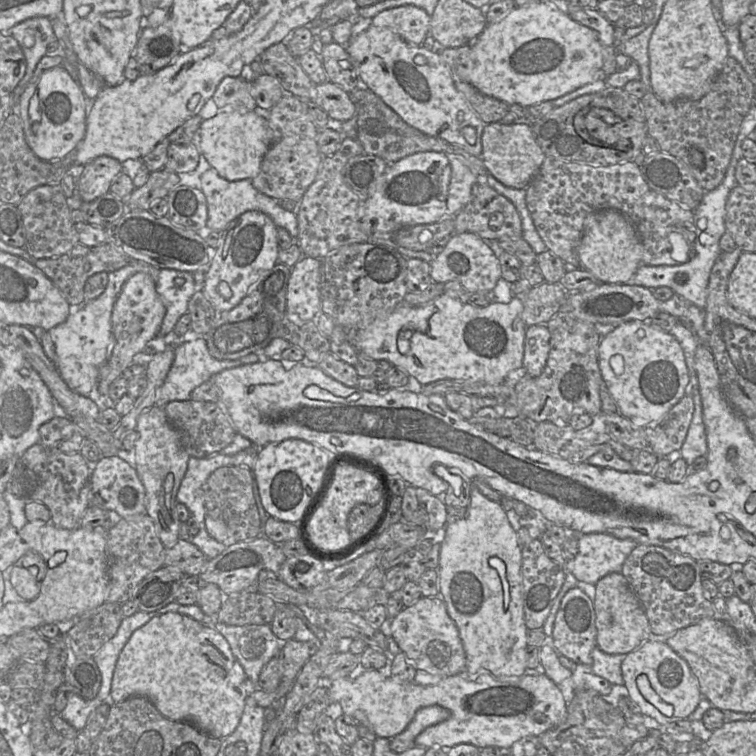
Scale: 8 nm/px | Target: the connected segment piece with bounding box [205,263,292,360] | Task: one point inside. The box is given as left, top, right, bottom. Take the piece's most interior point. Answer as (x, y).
(249, 327)

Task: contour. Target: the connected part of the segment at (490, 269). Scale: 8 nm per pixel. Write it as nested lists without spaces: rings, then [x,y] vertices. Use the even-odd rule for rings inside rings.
[[[454,233],[444,250],[430,263],[430,277],[436,283],[458,281],[473,293],[487,292],[493,290],[500,279],[501,266],[489,242],[474,233]]]

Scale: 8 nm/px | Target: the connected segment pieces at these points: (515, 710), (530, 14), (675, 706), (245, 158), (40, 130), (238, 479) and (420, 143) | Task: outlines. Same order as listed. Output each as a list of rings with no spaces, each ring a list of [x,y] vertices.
[[[364,670],[355,679],[341,677],[328,682],[330,702],[341,705],[343,714],[353,717],[358,724],[368,727],[377,737],[392,739],[408,726],[415,713],[423,707],[439,705],[450,711],[445,721],[424,729],[416,738],[415,746],[422,748],[440,747],[447,749],[458,744],[471,744],[479,749],[498,747],[509,749],[522,738],[536,738],[544,732],[561,725],[567,718],[568,703],[557,685],[545,674],[519,677],[493,677],[490,674],[468,676],[465,671],[441,678],[437,682],[420,684],[417,682],[396,682],[391,677],[384,678],[378,670]]]
[[[545,1],[515,6],[501,20],[487,24],[470,44],[470,52],[458,65],[457,73],[482,94],[507,105],[519,104],[525,107],[553,101],[600,78],[605,80],[598,33]]]
[[[650,638],[643,642],[626,655],[621,669],[626,696],[645,716],[655,719],[660,726],[686,719],[702,698],[697,677],[688,663],[668,646],[665,639]]]
[[[221,110],[214,117],[202,120],[192,143],[211,168],[228,181],[252,180],[260,172],[269,143],[267,120],[257,112]]]
[[[62,66],[46,70],[36,82],[29,82],[12,112],[17,113],[23,121],[27,144],[35,155],[44,161],[62,159],[75,150],[84,138],[87,118],[86,96],[80,84]]]
[[[224,466],[216,469],[204,485],[206,514],[223,520],[237,542],[252,540],[262,534],[262,521],[253,494],[253,472],[248,467]]]
[[[361,78],[358,81],[357,89],[366,90],[366,95],[356,103],[356,110],[352,118],[342,123],[340,133],[345,138],[359,141],[363,146],[364,154],[379,156],[388,163],[395,163],[404,157],[419,152],[435,151],[454,154],[454,148],[457,148],[457,145],[424,134],[408,125],[378,95],[369,90]]]

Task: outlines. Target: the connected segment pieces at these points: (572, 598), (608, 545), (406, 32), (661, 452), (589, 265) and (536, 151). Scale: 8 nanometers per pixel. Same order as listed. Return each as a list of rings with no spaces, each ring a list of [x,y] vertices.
[[[578,586],[571,588],[564,595],[556,613],[551,642],[555,650],[577,665],[590,667],[592,651],[596,647],[594,602],[589,595]]]
[[[574,533],[578,539],[578,553],[574,559],[567,560],[563,568],[570,571],[577,581],[592,585],[610,573],[621,573],[626,558],[638,545],[632,539],[618,539],[606,533]]]
[[[402,5],[385,9],[371,19],[371,25],[388,28],[405,41],[420,45],[430,34],[430,15],[415,5]]]
[[[685,394],[658,423],[651,423],[644,428],[648,449],[658,457],[665,457],[674,450],[680,450],[693,412],[693,398]]]
[[[602,210],[584,220],[577,253],[580,267],[592,273],[600,283],[625,284],[642,264],[643,246],[635,226],[624,214]]]
[[[494,122],[485,125],[482,135],[481,159],[488,173],[505,186],[514,189],[527,189],[545,157],[528,122],[511,125]]]

